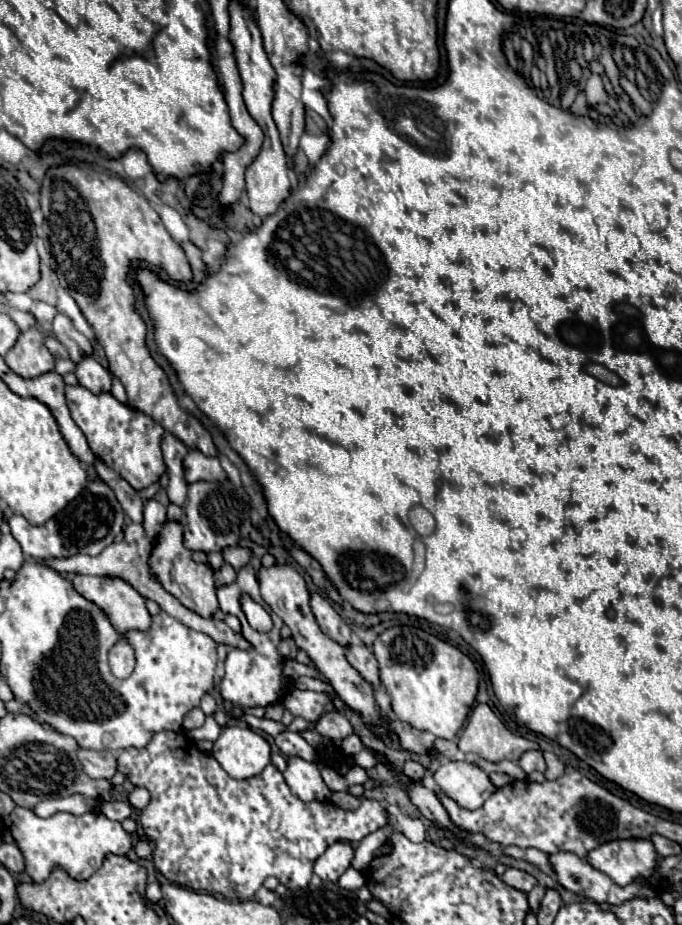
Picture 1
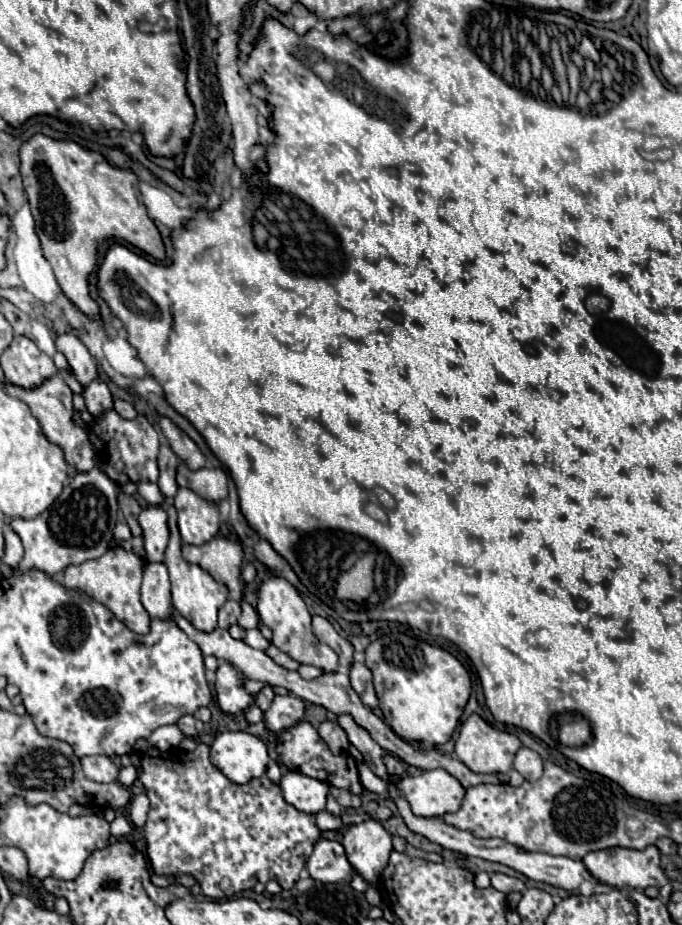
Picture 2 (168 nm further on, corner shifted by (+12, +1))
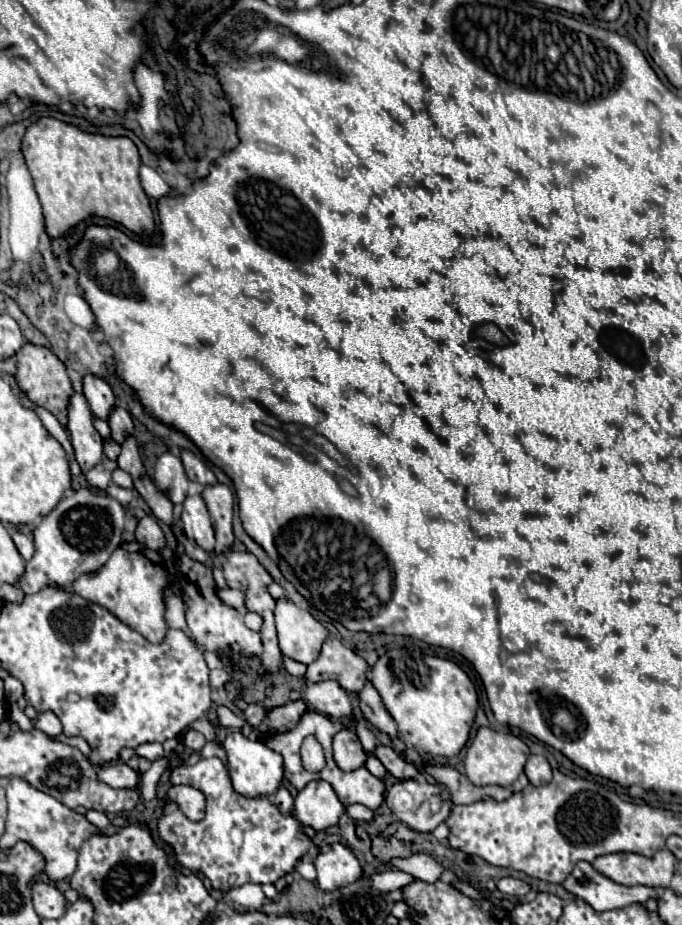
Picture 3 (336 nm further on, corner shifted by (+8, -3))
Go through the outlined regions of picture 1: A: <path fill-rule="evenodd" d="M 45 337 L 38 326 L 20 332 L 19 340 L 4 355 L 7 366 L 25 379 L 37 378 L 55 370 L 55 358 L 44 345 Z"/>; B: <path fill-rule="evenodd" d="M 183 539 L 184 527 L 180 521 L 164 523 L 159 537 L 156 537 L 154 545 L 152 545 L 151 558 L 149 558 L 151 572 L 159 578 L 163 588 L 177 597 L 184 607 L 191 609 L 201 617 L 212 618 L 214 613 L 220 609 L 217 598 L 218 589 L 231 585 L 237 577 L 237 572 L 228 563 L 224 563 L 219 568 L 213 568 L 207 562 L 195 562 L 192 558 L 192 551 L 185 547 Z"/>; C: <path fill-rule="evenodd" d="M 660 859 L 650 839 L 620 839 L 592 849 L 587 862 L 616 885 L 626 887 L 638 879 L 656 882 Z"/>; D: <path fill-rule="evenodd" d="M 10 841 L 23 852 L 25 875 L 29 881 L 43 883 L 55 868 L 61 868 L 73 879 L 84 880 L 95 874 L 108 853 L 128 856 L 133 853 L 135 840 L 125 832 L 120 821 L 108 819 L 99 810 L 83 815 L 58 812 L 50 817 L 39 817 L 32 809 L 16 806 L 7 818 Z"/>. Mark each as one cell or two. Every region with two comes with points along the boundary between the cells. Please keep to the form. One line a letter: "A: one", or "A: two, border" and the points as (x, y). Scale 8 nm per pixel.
A: one
B: one
C: one
D: one

